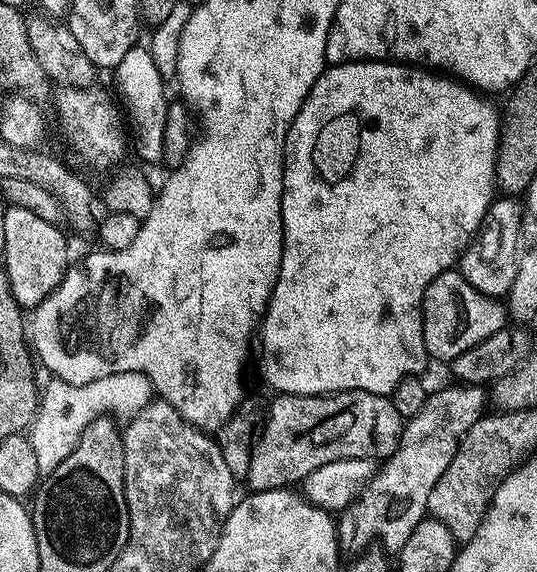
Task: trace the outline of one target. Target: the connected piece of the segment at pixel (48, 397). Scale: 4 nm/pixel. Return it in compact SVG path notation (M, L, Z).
M115 373L85 385L71 385L57 377L48 379L45 385L43 382L40 407L26 433L38 459L38 471L42 475L54 472L58 463L62 463L62 459L74 451L82 431L86 431L94 419L111 414L111 409L121 409L125 418L131 419L138 411L145 409L153 397L152 381L144 373Z

